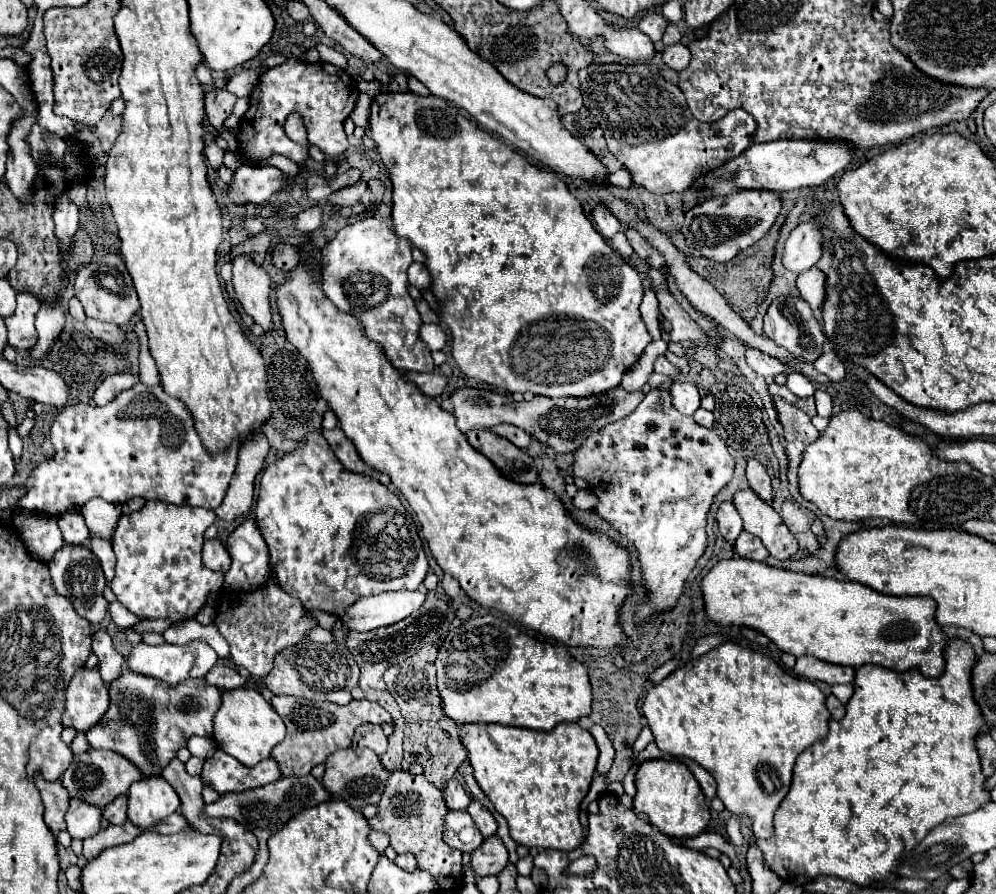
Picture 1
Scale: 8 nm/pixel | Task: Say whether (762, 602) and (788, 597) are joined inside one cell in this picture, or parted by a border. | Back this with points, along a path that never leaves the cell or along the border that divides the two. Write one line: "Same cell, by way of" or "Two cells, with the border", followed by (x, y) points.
Same cell, by way of (775, 598)

